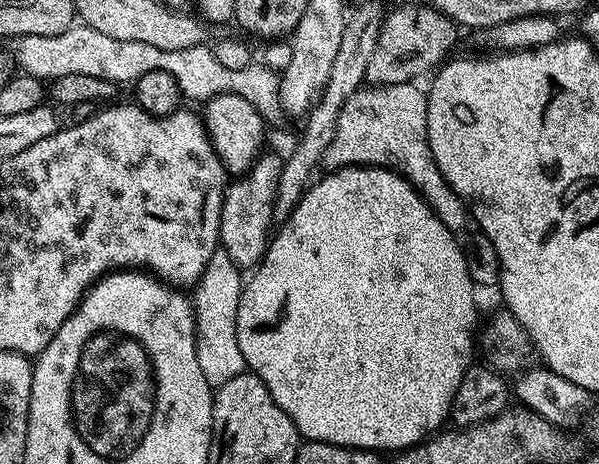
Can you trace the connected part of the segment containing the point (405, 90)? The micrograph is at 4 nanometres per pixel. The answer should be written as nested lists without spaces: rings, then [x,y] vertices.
[[[418,84],[388,85],[386,87],[363,87],[354,92],[337,109],[335,118],[335,134],[330,146],[322,153],[322,164],[328,170],[349,169],[352,167],[374,167],[388,169],[398,173],[408,184],[414,186],[419,196],[426,201],[432,213],[436,213],[452,231],[460,231],[469,225],[467,204],[449,187],[449,183],[441,175],[427,138],[427,93],[418,89]]]

